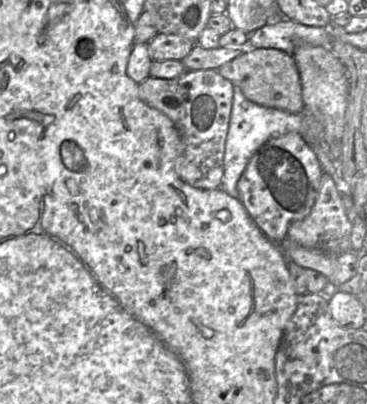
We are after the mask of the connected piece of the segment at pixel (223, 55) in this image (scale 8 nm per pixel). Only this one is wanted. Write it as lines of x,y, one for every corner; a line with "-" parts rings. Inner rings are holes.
195,44
191,52
181,60
187,70
217,70
223,64
244,52
244,47
217,47
205,49

